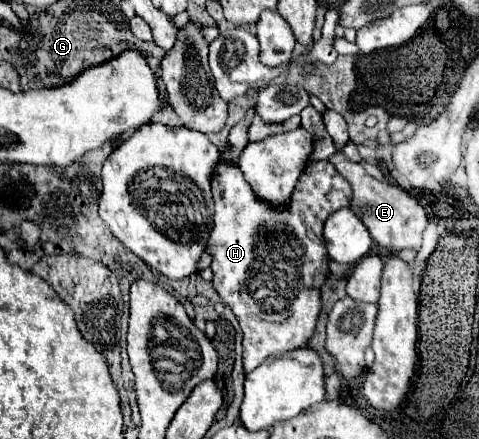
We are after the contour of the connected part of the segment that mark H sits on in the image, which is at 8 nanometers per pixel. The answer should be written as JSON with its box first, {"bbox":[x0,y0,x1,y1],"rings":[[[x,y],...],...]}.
{"bbox":[206,161,350,371],"rings":[[[220,161],[212,177],[216,201],[214,229],[206,253],[212,257],[212,285],[236,315],[244,333],[244,371],[254,371],[266,357],[304,347],[322,311],[322,285],[330,273],[322,229],[328,215],[348,207],[350,183],[330,161],[308,163],[286,205],[272,207],[258,199],[234,163]]]}

